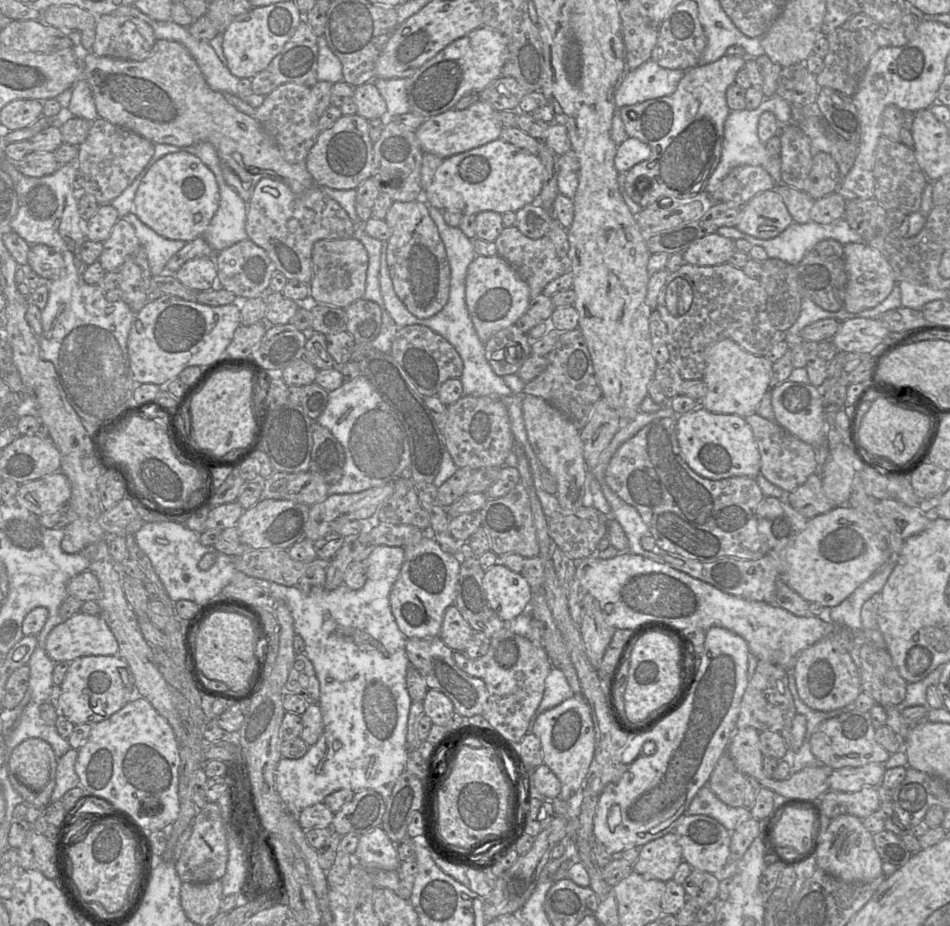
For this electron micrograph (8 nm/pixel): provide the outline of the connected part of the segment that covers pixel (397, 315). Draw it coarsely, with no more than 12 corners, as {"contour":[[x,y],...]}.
{"contour":[[387,245],[380,256],[379,284],[385,309],[398,328],[424,326],[395,293],[387,265]]}

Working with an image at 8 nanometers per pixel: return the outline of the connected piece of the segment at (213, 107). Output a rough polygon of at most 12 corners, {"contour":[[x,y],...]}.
{"contour":[[189,50],[84,55],[98,117],[154,144],[201,142],[245,203],[263,178],[317,186]]}

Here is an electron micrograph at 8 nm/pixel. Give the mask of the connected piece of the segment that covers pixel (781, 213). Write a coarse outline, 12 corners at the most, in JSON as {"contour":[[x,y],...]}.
{"contour":[[766,190],[742,206],[736,228],[771,239],[792,222]]}

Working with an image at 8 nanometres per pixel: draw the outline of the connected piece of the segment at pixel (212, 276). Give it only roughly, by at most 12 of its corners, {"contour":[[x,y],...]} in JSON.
{"contour":[[214,259],[184,263],[175,278],[197,292],[221,290]]}

